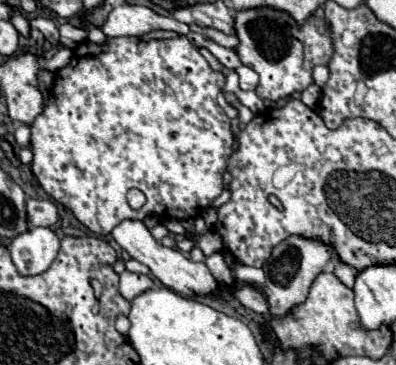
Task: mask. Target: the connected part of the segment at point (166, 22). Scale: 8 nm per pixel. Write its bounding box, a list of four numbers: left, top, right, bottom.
[102,4,188,37]

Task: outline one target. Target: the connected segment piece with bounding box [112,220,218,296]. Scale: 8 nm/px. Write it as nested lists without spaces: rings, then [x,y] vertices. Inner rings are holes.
[[[124,220],[112,230],[112,238],[138,262],[146,264],[150,272],[170,290],[182,294],[182,296],[196,296],[196,294],[210,294],[218,290],[218,282],[210,274],[208,266],[204,262],[192,262],[188,256],[184,256],[176,248],[166,248],[154,240],[150,230],[142,220]]]

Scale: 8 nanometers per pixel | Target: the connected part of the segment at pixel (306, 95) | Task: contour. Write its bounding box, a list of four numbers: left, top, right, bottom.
[300,84,322,108]

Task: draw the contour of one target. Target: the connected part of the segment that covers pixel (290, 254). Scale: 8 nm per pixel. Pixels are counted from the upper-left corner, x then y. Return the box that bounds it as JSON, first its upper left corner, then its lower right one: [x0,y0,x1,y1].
[262,234,334,316]

